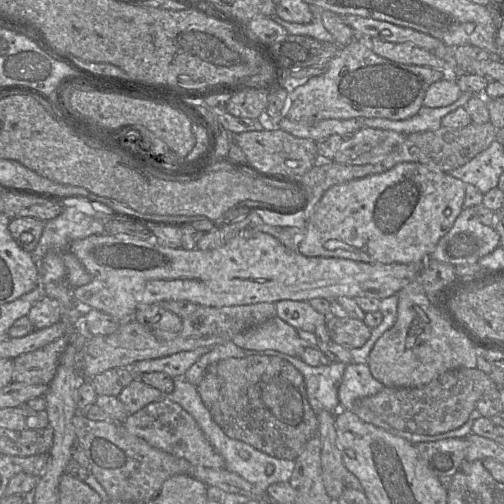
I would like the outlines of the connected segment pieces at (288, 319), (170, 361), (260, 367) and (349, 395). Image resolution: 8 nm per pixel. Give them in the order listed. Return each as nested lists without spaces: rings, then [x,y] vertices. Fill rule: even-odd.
[[[280,300],[275,303],[277,316],[297,330],[314,333],[320,315],[309,302]]]
[[[199,347],[191,351],[182,351],[166,357],[142,360],[133,364],[129,369],[135,375],[147,372],[164,372],[172,378],[185,375],[188,369],[196,363],[200,357],[211,350],[212,347]]]
[[[250,355],[227,358],[208,367],[222,381],[216,402],[210,407],[213,420],[230,438],[243,441],[269,456],[295,460],[318,431],[317,414],[309,404],[303,375],[287,360],[277,356]]]
[[[351,363],[346,365],[342,382],[339,386],[338,396],[341,410],[355,413],[362,421],[384,429],[388,433],[399,436],[412,444],[432,442],[448,438],[466,438],[472,433],[475,420],[468,419],[461,427],[435,435],[421,435],[398,430],[379,418],[367,408],[360,405],[360,400],[383,390],[385,386],[376,380],[367,364]]]

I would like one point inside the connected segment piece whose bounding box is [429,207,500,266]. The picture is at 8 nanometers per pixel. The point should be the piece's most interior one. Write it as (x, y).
(468, 240)

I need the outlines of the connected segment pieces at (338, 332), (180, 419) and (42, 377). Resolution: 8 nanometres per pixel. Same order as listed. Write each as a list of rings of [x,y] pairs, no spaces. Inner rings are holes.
[[[326,317],[326,327],[331,340],[351,350],[362,347],[371,336],[371,328],[355,318]]]
[[[167,396],[161,401],[152,402],[139,411],[129,414],[121,424],[128,433],[144,439],[151,446],[185,458],[192,464],[213,469],[225,468],[224,459],[206,439],[195,419]]]
[[[68,333],[37,350],[13,359],[12,381],[31,385],[49,385],[54,378],[60,356],[69,344]]]

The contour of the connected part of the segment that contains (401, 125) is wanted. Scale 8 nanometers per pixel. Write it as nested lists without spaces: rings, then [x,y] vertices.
[[[462,92],[459,98],[452,104],[443,107],[430,108],[422,106],[416,115],[406,120],[389,120],[385,118],[362,119],[362,127],[371,127],[383,130],[392,130],[406,135],[415,132],[435,131],[442,127],[441,120],[448,113],[463,106],[474,94]]]

